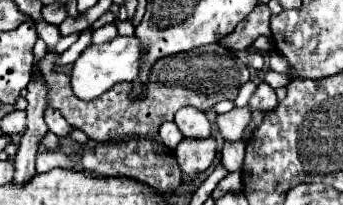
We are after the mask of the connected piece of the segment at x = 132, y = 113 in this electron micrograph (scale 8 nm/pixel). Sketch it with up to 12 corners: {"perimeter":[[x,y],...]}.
{"perimeter":[[219,44],[157,60],[77,100],[47,72],[49,106],[95,142],[155,138],[183,106],[235,100],[249,68]]}

